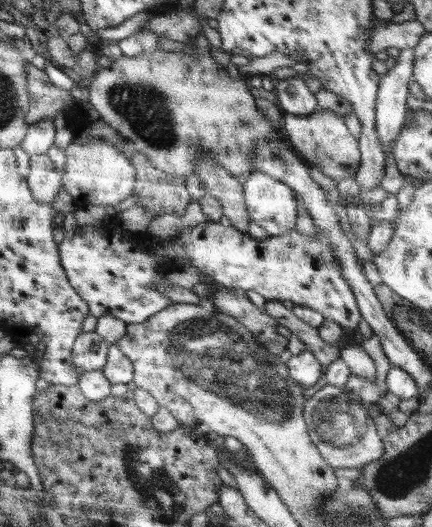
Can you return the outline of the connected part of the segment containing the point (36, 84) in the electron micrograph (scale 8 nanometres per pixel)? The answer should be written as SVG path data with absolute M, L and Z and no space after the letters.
M31 63L26 64L27 89L30 97L28 112L25 121L31 125L42 119L54 120L60 110L68 108L74 100L59 86L49 81L47 74L38 70Z

